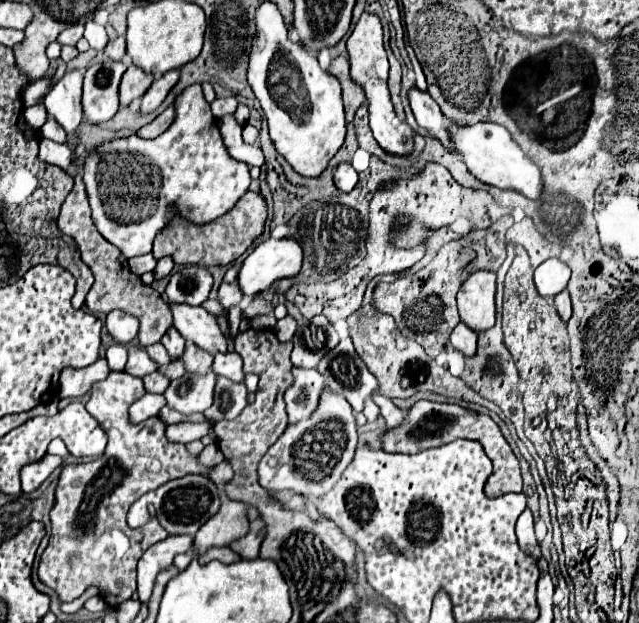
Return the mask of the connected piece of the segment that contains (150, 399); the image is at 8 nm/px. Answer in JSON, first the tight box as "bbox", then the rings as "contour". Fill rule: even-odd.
{"bbox":[129,392,165,424],"contour":[[[145,392],[137,402],[129,408],[129,418],[133,424],[143,422],[147,418],[153,418],[159,414],[159,410],[165,406],[165,396],[163,394],[151,394]]]}

